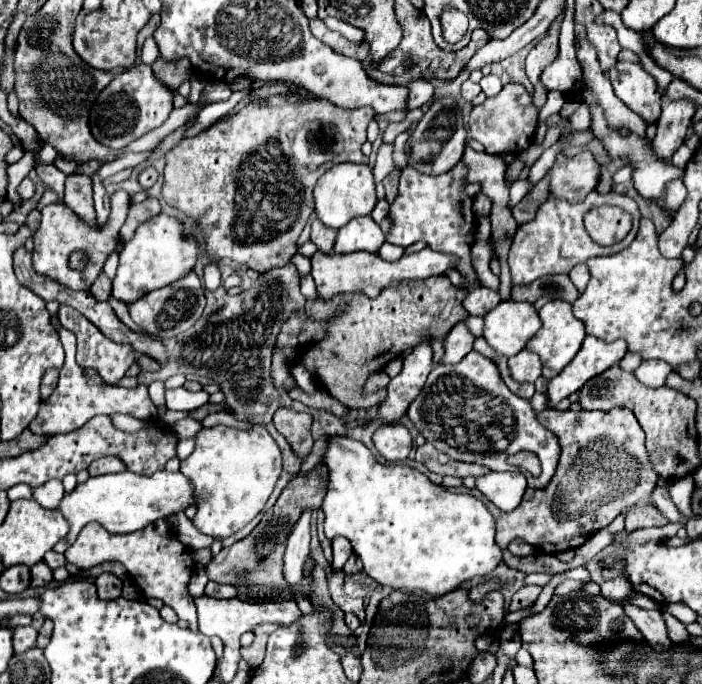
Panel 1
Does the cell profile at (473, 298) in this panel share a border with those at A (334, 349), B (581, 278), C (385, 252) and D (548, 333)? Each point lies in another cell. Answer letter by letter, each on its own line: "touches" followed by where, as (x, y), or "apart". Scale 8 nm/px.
A: touches (462, 302)
B: apart
C: apart
D: apart

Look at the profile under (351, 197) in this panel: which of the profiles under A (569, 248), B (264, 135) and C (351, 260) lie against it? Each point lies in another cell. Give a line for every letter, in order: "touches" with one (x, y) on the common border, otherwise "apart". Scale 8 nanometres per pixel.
A: apart
B: touches (325, 172)
C: apart

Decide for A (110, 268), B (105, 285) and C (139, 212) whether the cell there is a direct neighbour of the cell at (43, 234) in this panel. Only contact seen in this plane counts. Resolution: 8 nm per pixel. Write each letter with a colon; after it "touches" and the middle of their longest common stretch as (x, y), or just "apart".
A: touches (106, 258)
B: touches (94, 280)
C: touches (124, 220)

